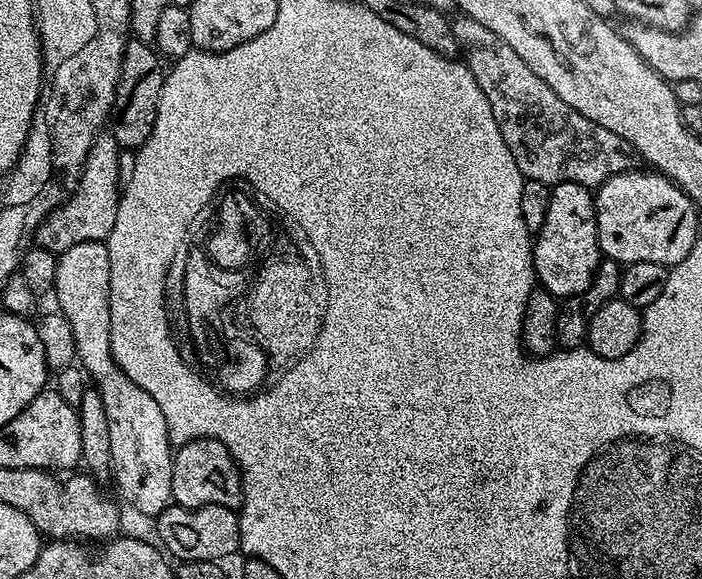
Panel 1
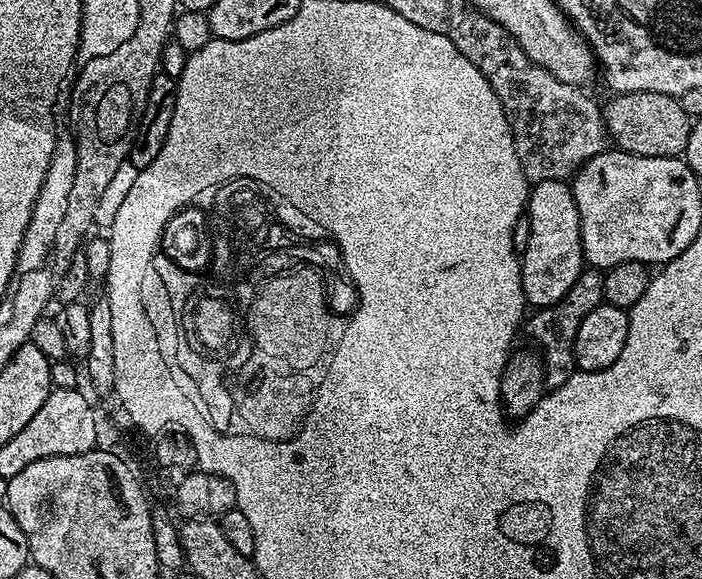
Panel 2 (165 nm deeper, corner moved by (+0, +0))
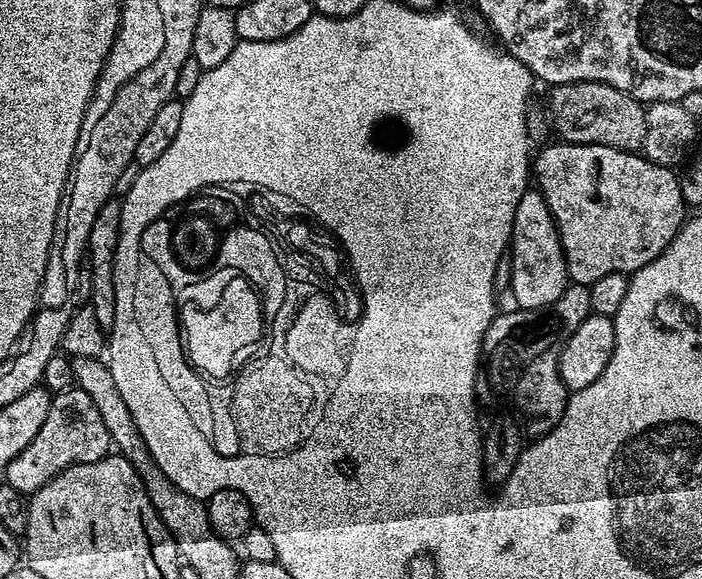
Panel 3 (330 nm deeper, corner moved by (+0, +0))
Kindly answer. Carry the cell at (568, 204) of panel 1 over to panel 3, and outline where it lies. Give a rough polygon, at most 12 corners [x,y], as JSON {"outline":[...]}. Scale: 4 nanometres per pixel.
{"outline":[[539,190],[522,194],[510,241],[516,308],[555,304],[570,281]]}

